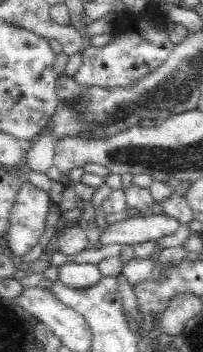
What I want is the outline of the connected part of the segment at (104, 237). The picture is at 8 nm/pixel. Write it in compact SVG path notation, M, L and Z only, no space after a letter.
M167 215L131 216L126 220L108 223L100 233L98 243L100 247L123 243L143 243L165 237L165 235L173 235L179 226L181 223Z

